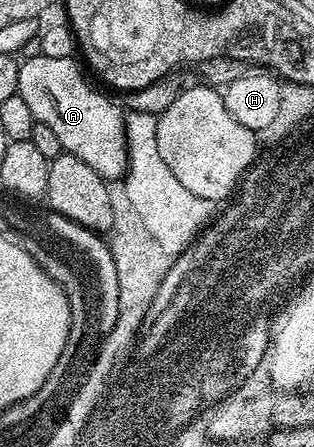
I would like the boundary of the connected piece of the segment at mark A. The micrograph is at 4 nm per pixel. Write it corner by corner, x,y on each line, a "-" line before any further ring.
38,54
24,59
18,70
18,96
27,104
35,122
48,125
66,153
77,155
108,182
126,175
127,132
122,107
95,90
86,80
78,61

